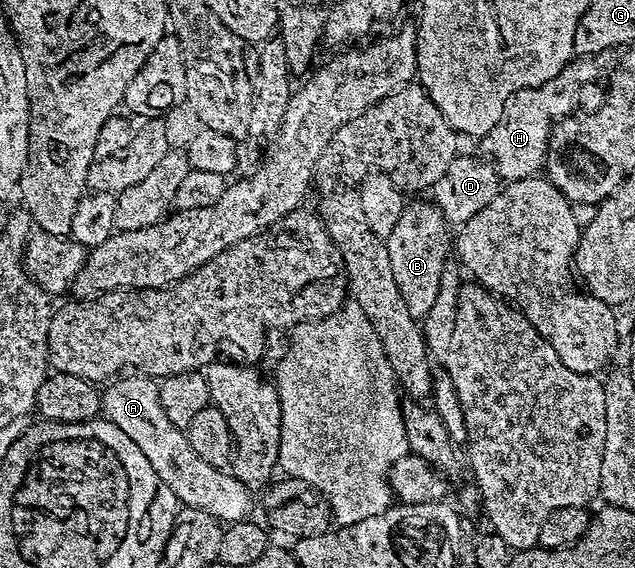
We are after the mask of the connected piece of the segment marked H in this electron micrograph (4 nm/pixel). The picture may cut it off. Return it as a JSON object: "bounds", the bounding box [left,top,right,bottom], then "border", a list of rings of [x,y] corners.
{"bounds":[480,59,598,182],"border":[[[574,59],[566,65],[552,79],[548,79],[543,85],[537,85],[531,89],[521,89],[516,91],[514,96],[506,103],[506,110],[502,113],[501,119],[480,139],[482,145],[481,152],[489,160],[494,162],[494,170],[503,182],[523,181],[529,177],[541,174],[546,164],[546,152],[550,142],[550,132],[555,124],[562,120],[571,112],[570,109],[570,89],[578,89],[581,85],[586,85],[598,73],[597,60],[594,59]]]}

